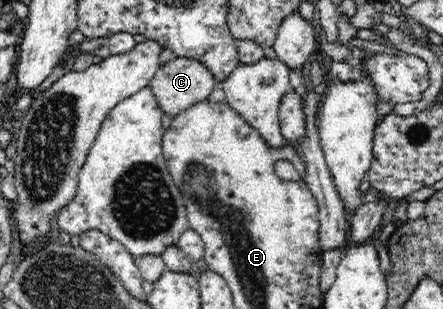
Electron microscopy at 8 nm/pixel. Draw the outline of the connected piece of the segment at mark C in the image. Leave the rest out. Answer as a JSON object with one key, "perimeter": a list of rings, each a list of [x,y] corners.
{"perimeter":[[[171,56],[165,59],[164,63],[156,71],[156,74],[149,82],[149,87],[154,92],[162,110],[176,116],[184,112],[186,108],[208,100],[212,90],[214,90],[214,84],[216,84],[214,73],[202,61],[190,57]]]}

